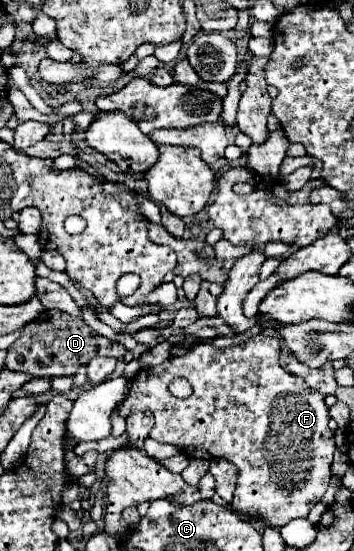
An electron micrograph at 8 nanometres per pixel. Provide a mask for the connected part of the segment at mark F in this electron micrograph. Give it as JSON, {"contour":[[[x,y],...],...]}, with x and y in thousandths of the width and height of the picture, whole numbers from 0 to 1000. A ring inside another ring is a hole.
{"contour":[[[720,608],[709,615],[698,615],[686,626],[658,626],[658,630],[641,630],[641,633],[607,633],[596,626],[556,626],[551,633],[528,637],[523,644],[511,648],[477,648],[466,659],[455,662],[438,662],[438,666],[421,666],[421,670],[398,670],[381,688],[370,691],[370,706],[364,706],[364,717],[353,721],[353,728],[331,739],[331,750],[342,757],[364,757],[370,750],[381,746],[410,746],[410,742],[427,742],[432,757],[438,757],[438,775],[427,779],[427,797],[449,800],[449,804],[477,804],[477,808],[494,808],[506,811],[517,822],[528,822],[534,829],[551,829],[551,833],[602,833],[602,829],[630,829],[641,837],[653,837],[664,848],[669,848],[669,887],[664,887],[664,902],[647,917],[653,927],[669,927],[681,935],[698,935],[709,942],[737,942],[749,949],[749,956],[799,956],[811,953],[822,942],[839,942],[839,938],[867,938],[879,920],[890,913],[907,909],[907,902],[918,898],[929,877],[935,877],[935,840],[941,840],[941,822],[946,822],[946,789],[941,782],[924,775],[929,768],[929,742],[912,728],[912,717],[890,713],[884,706],[867,706],[862,691],[850,684],[833,684],[833,681],[811,681],[811,673],[788,662],[788,637],[794,637],[794,623],[788,615],[777,612],[749,612],[749,608]],[[494,684],[523,684],[540,702],[545,702],[545,717],[528,721],[528,724],[500,724],[477,713],[477,695],[494,688]]]}

